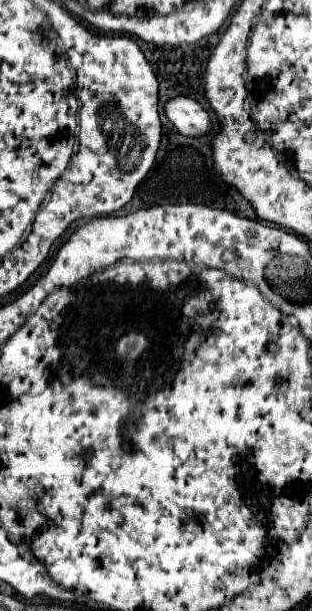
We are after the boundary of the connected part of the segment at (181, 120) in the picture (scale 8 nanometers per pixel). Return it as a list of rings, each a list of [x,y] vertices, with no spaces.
[[[176,96],[166,104],[168,120],[178,128],[182,136],[198,138],[212,130],[210,114],[192,98]]]

